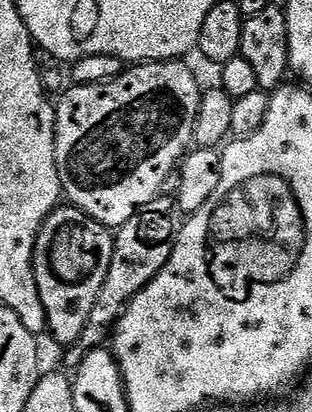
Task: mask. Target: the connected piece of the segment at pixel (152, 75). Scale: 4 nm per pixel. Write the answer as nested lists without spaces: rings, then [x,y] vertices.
[[[161,61],[158,63],[137,63],[129,66],[118,77],[105,83],[82,83],[72,85],[56,103],[56,159],[60,162],[63,175],[62,191],[67,202],[80,211],[86,212],[94,221],[109,229],[119,229],[126,221],[130,221],[139,211],[143,211],[161,194],[164,182],[173,178],[174,172],[181,166],[185,155],[189,154],[196,137],[196,123],[199,121],[202,88],[196,75],[184,61]]]

